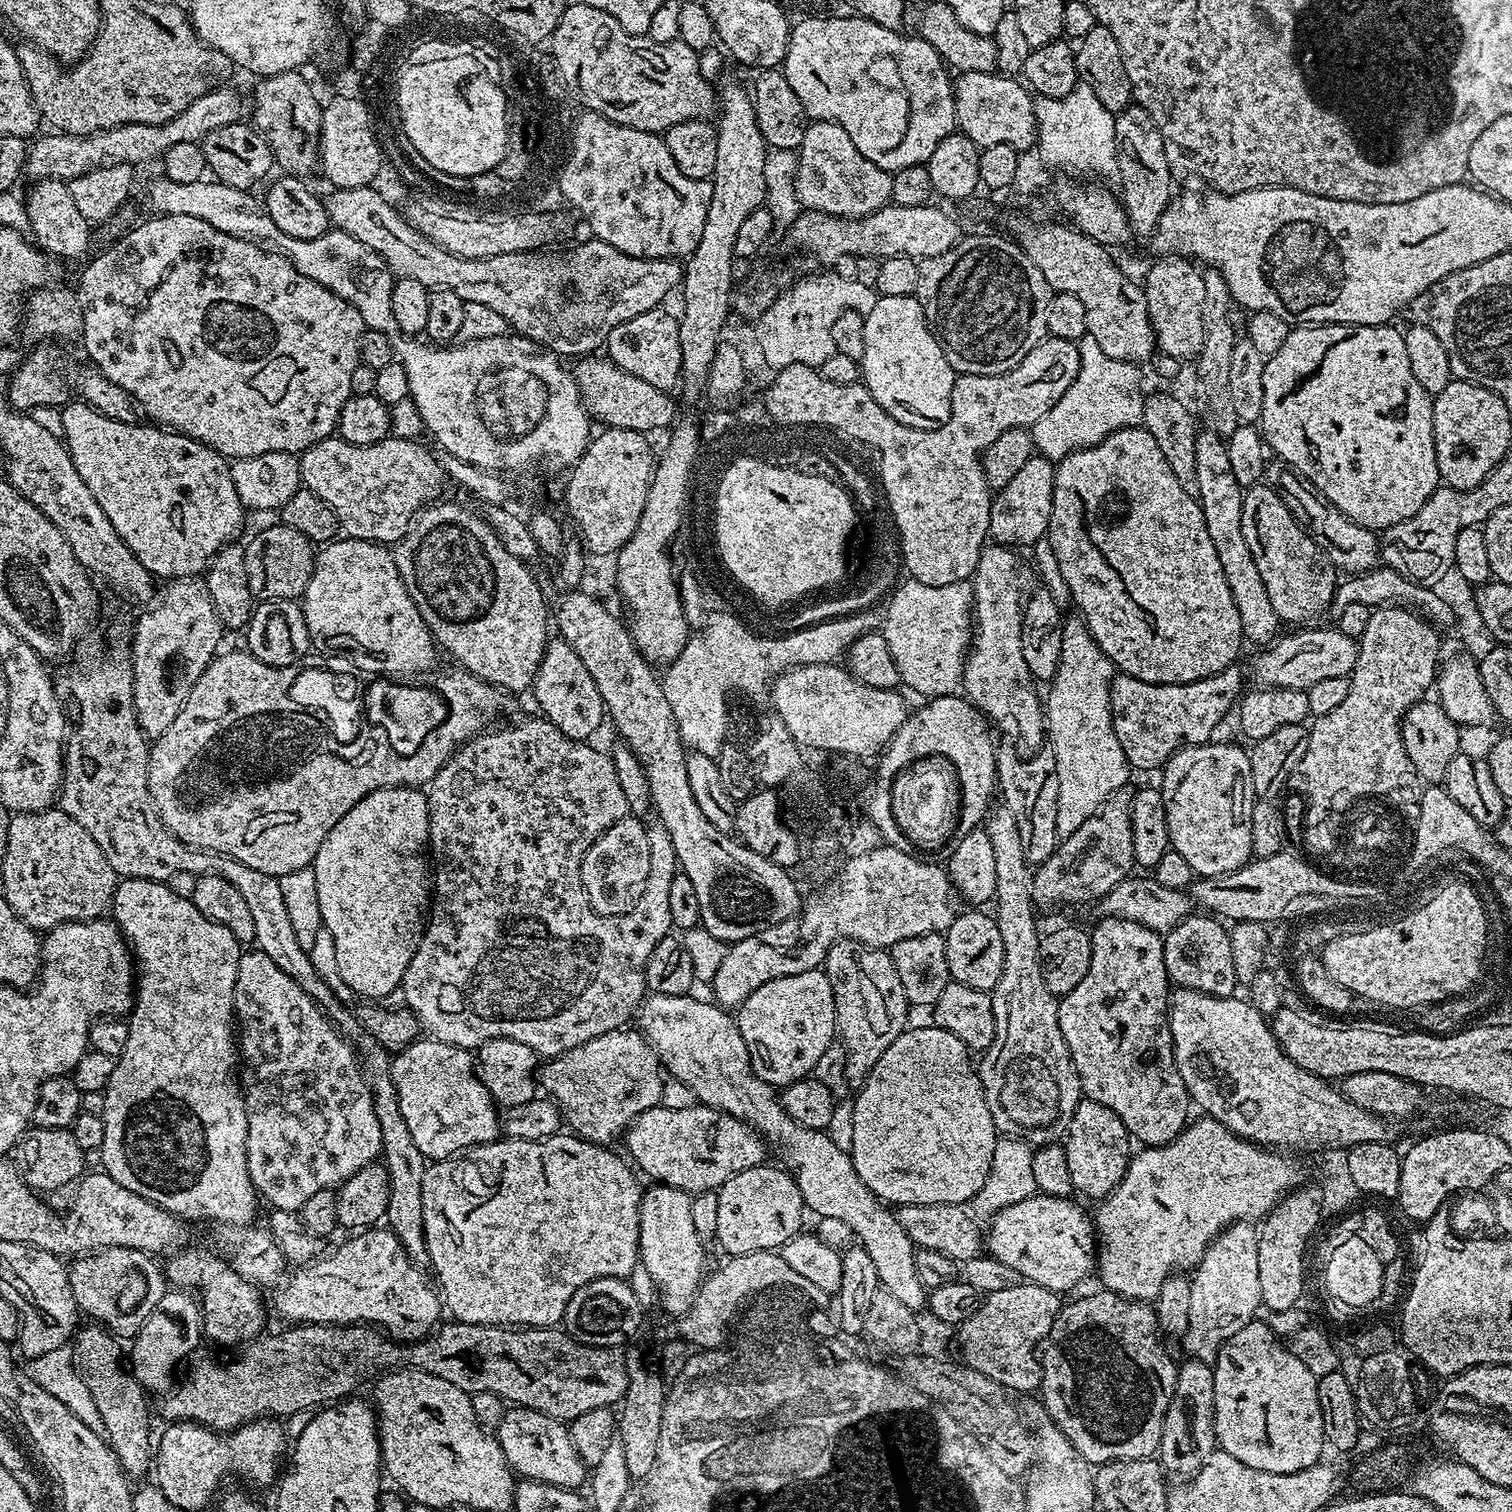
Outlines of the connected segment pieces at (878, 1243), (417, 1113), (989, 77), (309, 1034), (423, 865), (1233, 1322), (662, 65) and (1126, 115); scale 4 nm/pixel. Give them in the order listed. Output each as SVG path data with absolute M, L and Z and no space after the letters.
M648 994L645 995L644 1001L640 1004L640 1007L634 1017L635 1023L637 1024L639 1031L643 1032L645 1038L648 1039L652 1049L658 1054L660 1063L663 1071L667 1073L671 1079L677 1080L678 1082L686 1082L686 1086L690 1086L690 1090L695 1094L697 1101L701 1104L705 1104L707 1108L717 1108L722 1110L726 1114L730 1114L734 1118L738 1118L742 1122L746 1122L750 1127L755 1128L760 1133L761 1140L764 1141L765 1145L769 1149L776 1148L776 1152L780 1155L779 1163L783 1165L786 1171L794 1177L798 1190L802 1194L804 1199L805 1209L809 1213L816 1212L817 1217L829 1216L830 1218L842 1218L842 1222L846 1222L846 1226L850 1226L853 1237L858 1241L859 1247L866 1250L866 1254L870 1254L871 1260L874 1262L874 1267L878 1270L878 1278L880 1279L882 1288L894 1295L896 1298L901 1299L903 1305L912 1308L913 1310L920 1310L925 1307L926 1304L926 1289L921 1284L918 1278L918 1270L916 1269L916 1254L914 1251L914 1245L912 1239L906 1234L906 1230L902 1230L902 1222L898 1222L895 1211L885 1201L880 1200L874 1195L872 1191L866 1186L866 1182L862 1182L858 1178L858 1170L854 1170L854 1162L852 1161L851 1155L847 1151L844 1152L835 1144L834 1141L828 1137L827 1131L819 1132L818 1130L810 1130L806 1126L796 1124L794 1118L790 1118L790 1114L786 1114L786 1110L780 1105L780 1098L777 1089L773 1088L772 1085L762 1082L762 1078L758 1078L758 1074L753 1070L752 1063L750 1062L750 1054L746 1050L746 1042L742 1042L742 1034L738 1030L736 1025L735 1015L731 1011L725 1010L715 1002L709 1002L707 1004L704 1000L695 1000L695 995L689 994L686 996L667 996L666 994Z
M417 1038L391 1057L398 1106L414 1146L429 1161L447 1160L475 1144L491 1144L502 1128L498 1105L476 1076L469 1049L431 1038Z
M961 72L955 77L954 91L959 131L971 138L977 148L1010 144L1017 150L1025 150L1037 143L1036 100L1019 79L1008 74Z
M258 950L241 951L238 978L236 979L234 1016L238 1021L238 1052L242 1057L242 1091L246 1122L248 1123L246 1154L252 1185L256 1187L257 1193L263 1199L265 1196L272 1203L273 1209L281 1208L287 1212L296 1212L306 1202L306 1198L318 1194L318 1190L323 1188L335 1189L381 1155L382 1130L378 1124L378 1114L374 1112L372 1091L367 1078L364 1077L364 1070L360 1066L356 1049L337 1032L332 1021L325 1016L319 1004L314 1003L306 994L306 990L302 990L302 986L298 986L298 982L294 982L294 978L290 978L290 974L282 974L282 970L278 970L278 966L274 966L274 962L270 962L270 958L266 958L266 954L262 954Z
M401 786L399 788L379 788L362 802L358 802L342 818L338 818L338 826L326 834L322 846L318 850L316 859L310 867L314 870L314 878L318 878L318 906L322 910L323 931L332 935L332 952L336 955L336 972L340 980L352 992L360 996L388 996L392 991L399 989L404 983L406 966L410 966L410 958L418 950L418 946L424 937L426 917L430 912L430 901L434 895L434 880L430 875L430 856L428 842L428 798L419 787Z
M1238 1220L1205 1248L1204 1257L1190 1276L1190 1322L1182 1337L1189 1357L1205 1362L1215 1361L1220 1347L1234 1338L1242 1326L1257 1319L1262 1307L1262 1286L1258 1286L1259 1237L1255 1223Z
M576 2L565 7L564 17L552 31L551 44L550 59L555 64L561 81L569 89L576 88L585 109L597 112L599 116L616 124L663 134L670 126L678 126L678 122L708 118L712 111L712 115L717 111L717 89L706 78L702 78L698 53L680 39L663 44L654 42L647 35L631 36L622 30L622 26L618 26L618 22L614 22L614 18L610 18L610 14Z
M1133 102L1121 112L1115 113L1116 118L1116 161L1118 162L1118 181L1124 187L1122 203L1124 213L1128 216L1128 225L1133 233L1144 238L1151 237L1156 231L1158 222L1172 201L1172 176L1174 169L1168 165L1164 153L1162 134L1158 126L1154 126L1154 118L1150 118L1148 111Z

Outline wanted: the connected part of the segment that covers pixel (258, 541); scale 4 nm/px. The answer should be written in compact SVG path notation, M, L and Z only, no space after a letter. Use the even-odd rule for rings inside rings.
M273 522L264 528L244 549L246 578L250 578L250 590L257 601L294 600L299 601L316 569L317 549L306 534L290 530L290 526Z

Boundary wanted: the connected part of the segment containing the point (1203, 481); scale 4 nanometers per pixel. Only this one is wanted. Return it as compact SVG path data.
M1211 430L1197 431L1194 466L1198 470L1198 499L1202 514L1206 518L1206 530L1214 541L1214 550L1218 550L1222 574L1226 574L1226 582L1230 585L1230 592L1234 594L1234 604L1238 606L1238 614L1242 618L1245 641L1253 640L1256 644L1264 644L1260 646L1271 645L1281 631L1279 628L1282 628L1282 622L1278 614L1274 614L1270 594L1266 594L1262 574L1258 574L1254 554L1250 554L1250 546L1246 546L1246 537L1242 534L1242 502L1245 489L1241 488L1238 478L1234 478L1225 437Z

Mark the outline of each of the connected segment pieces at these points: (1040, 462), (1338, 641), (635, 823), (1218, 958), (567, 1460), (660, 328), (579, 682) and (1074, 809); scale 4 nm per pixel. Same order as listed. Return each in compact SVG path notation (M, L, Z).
M1033 454L1006 482L1004 488L999 489L992 497L992 509L990 510L989 537L997 544L1005 546L1020 546L1016 544L1032 544L1035 540L1043 541L1048 531L1050 522L1050 510L1054 502L1054 478L1056 469L1053 461L1039 454Z
M1304 626L1292 630L1289 636L1281 635L1256 660L1252 672L1256 675L1256 684L1265 688L1302 688L1307 690L1314 682L1326 678L1348 676L1356 664L1357 641L1342 634L1335 626Z
M624 817L604 831L582 856L580 867L580 881L591 908L603 916L627 913L642 894L650 872L652 852L647 827L639 817Z
M1208 914L1190 915L1170 929L1163 942L1168 979L1173 985L1198 990L1207 996L1230 996L1237 991L1228 928L1219 919Z
M509 1407L500 1420L494 1435L502 1446L502 1454L517 1477L537 1480L559 1488L583 1489L586 1484L586 1465L574 1448L568 1433L568 1424L555 1420L538 1410Z
M663 307L650 310L646 314L638 314L638 318L630 318L630 322L622 322L608 331L606 341L607 359L613 360L622 370L634 374L634 378L642 378L642 382L650 382L657 393L664 394L681 383L680 367L682 366L682 346L678 342L680 322L675 315L664 312Z
M549 639L530 692L531 695L536 695L536 704L544 711L541 712L543 719L550 721L562 734L566 734L566 738L591 741L591 736L599 730L600 723L605 723L606 709L602 694L598 694L598 686L594 678L590 678L590 670L586 670L582 658L574 654L574 650L565 640Z
M1070 618L1063 621L1061 660L1057 672L1050 681L1048 696L1046 692L1046 732L1050 737L1050 747L1056 759L1058 770L1058 834L1066 837L1074 834L1086 818L1090 818L1111 798L1115 792L1121 791L1128 780L1130 765L1122 750L1122 742L1118 742L1118 734L1114 734L1112 725L1112 677L1114 665L1111 658L1094 642L1083 619Z

